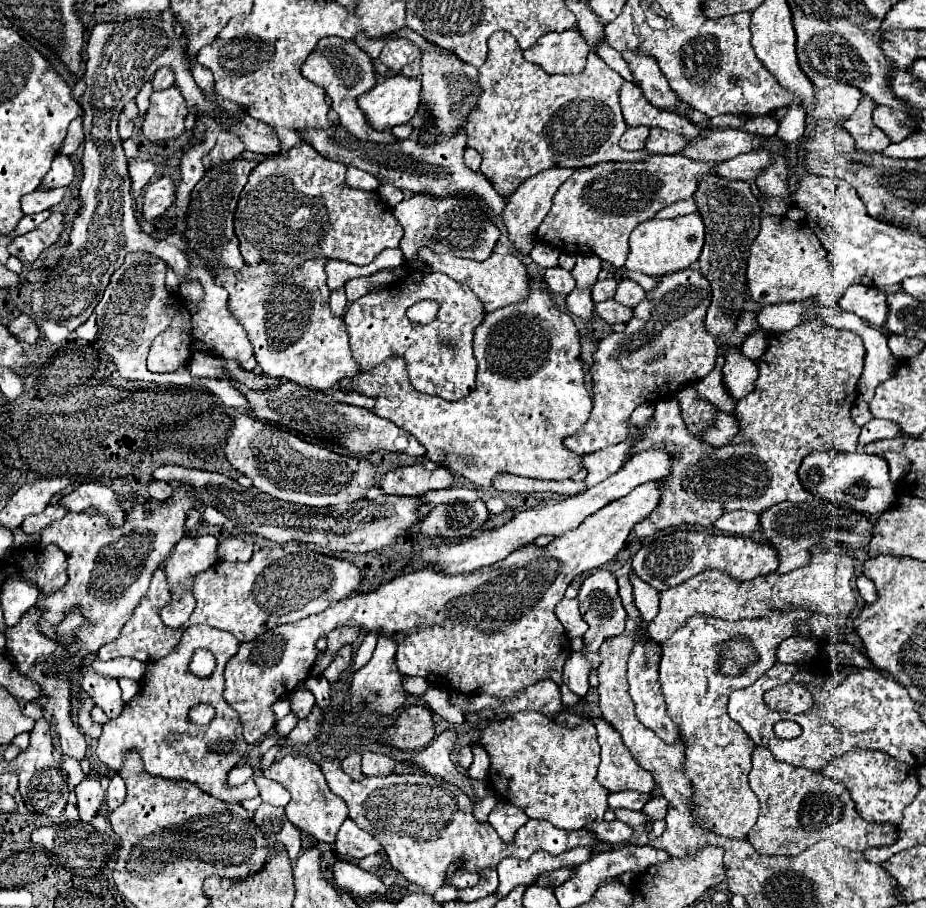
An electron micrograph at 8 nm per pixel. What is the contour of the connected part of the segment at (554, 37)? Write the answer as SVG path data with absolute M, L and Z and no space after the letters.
M577 28L565 32L551 32L541 36L531 48L523 52L525 60L541 66L549 74L577 74L585 66L589 46L577 34Z

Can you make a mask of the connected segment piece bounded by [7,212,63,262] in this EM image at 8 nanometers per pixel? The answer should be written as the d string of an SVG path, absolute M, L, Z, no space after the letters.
M53 212L41 226L31 230L29 234L17 236L7 246L9 254L17 256L23 262L33 262L45 248L49 248L63 230L63 214Z

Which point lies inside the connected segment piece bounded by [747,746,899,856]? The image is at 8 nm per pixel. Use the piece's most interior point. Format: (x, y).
(799, 807)

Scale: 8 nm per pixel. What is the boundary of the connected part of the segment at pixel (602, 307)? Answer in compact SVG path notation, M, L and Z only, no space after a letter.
M609 300L609 302L601 302L601 304L595 304L595 312L607 322L607 324L619 324L619 322L629 322L633 318L633 310L627 308L627 306L621 306L619 302L615 300Z

